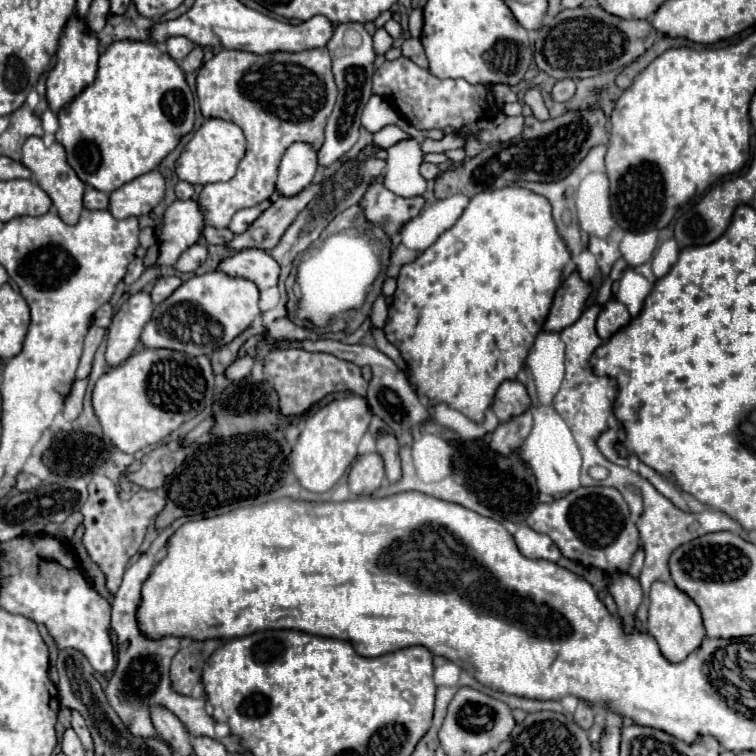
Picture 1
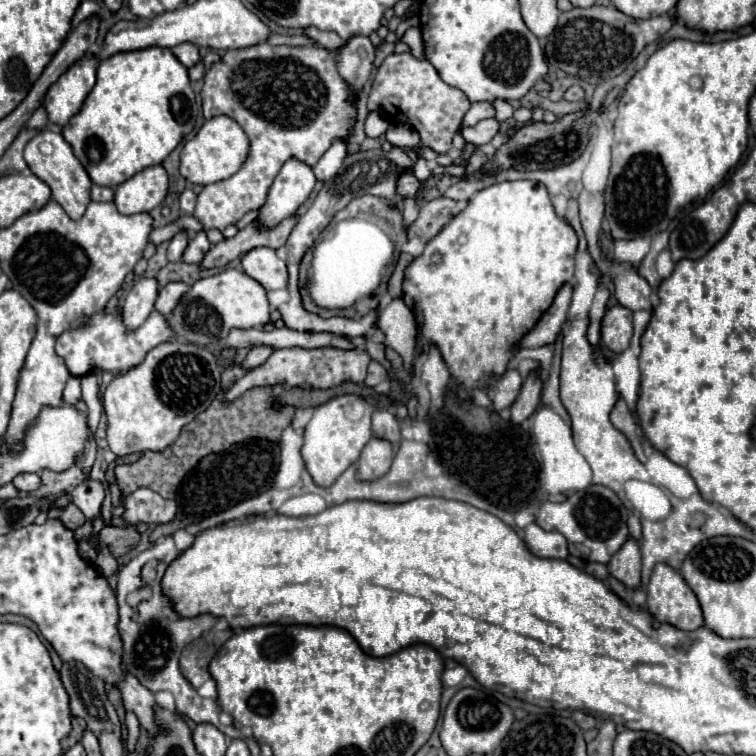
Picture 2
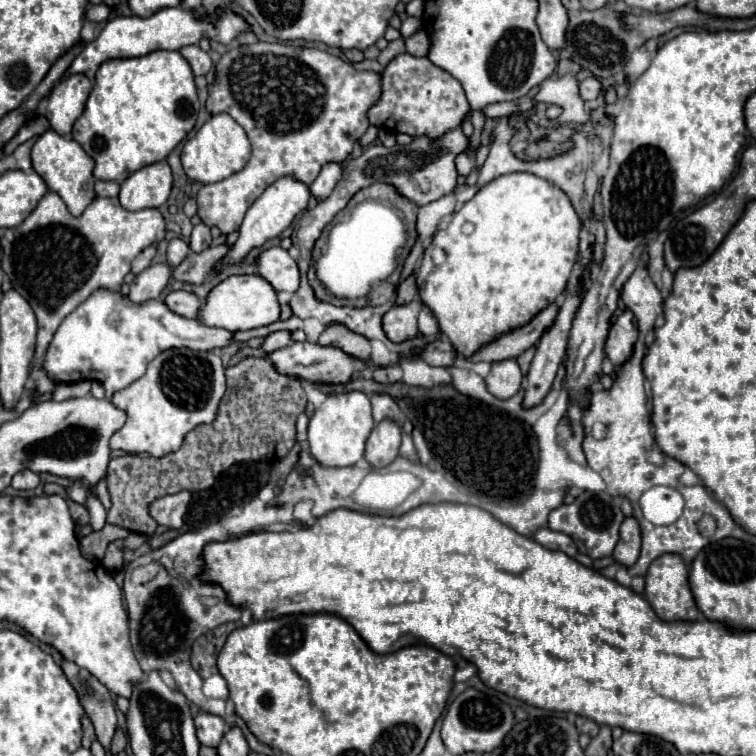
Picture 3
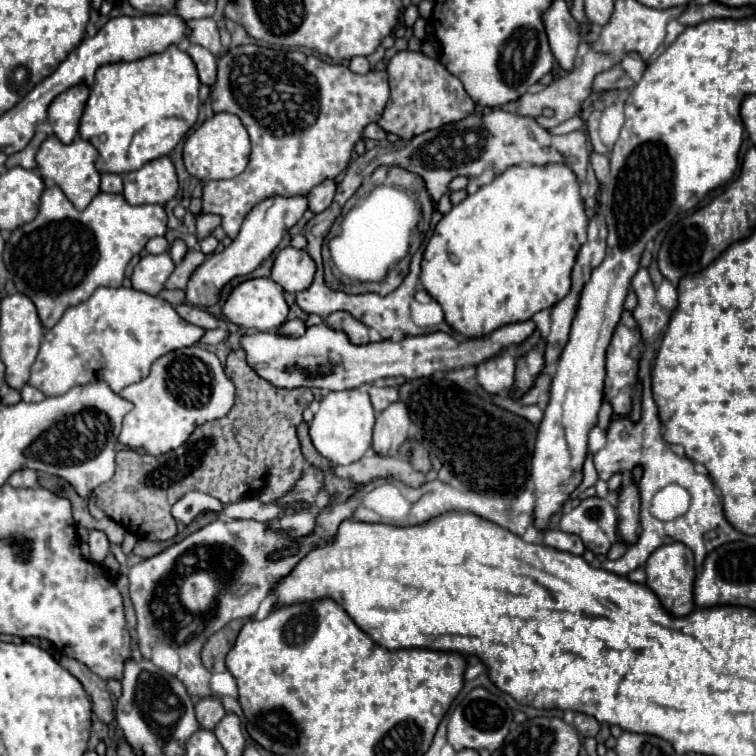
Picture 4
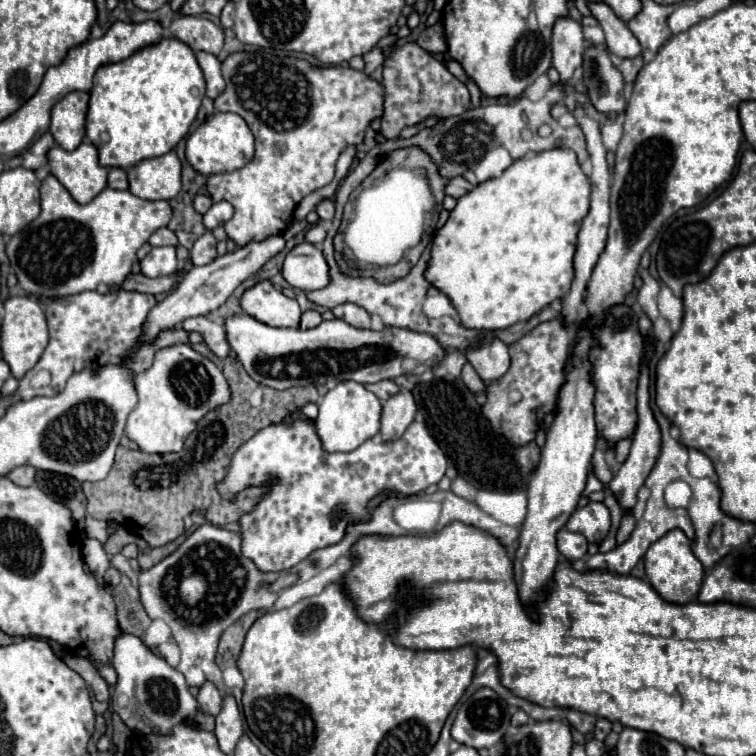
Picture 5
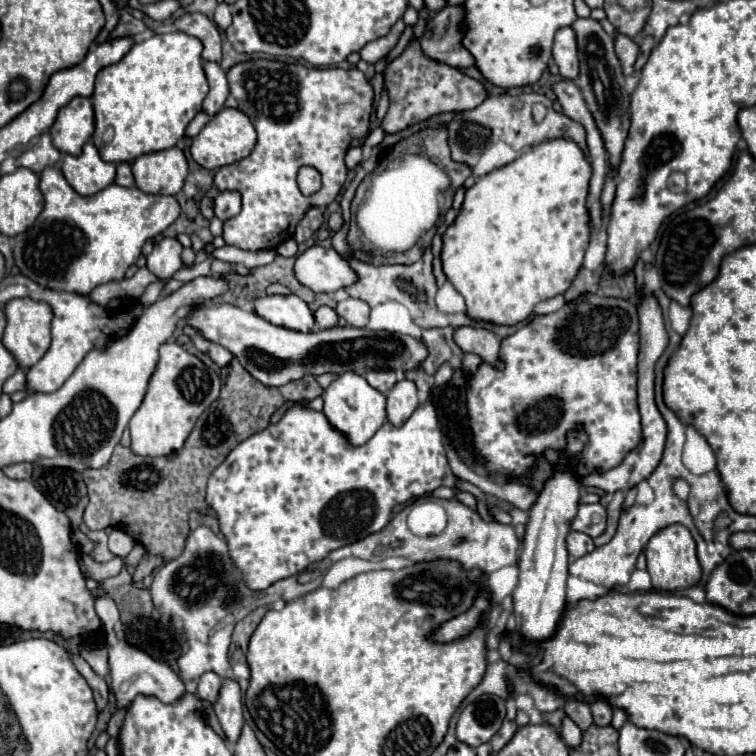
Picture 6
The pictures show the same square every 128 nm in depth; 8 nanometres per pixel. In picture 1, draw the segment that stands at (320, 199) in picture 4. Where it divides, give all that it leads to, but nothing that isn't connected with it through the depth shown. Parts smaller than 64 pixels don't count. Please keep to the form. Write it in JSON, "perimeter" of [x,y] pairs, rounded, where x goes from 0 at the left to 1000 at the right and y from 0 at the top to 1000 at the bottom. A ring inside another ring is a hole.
{"perimeter":[[[450,32],[439,53],[431,58],[431,63],[437,66],[437,74],[439,74],[439,93],[442,93],[442,106],[447,114],[447,132],[431,164],[429,190],[421,198],[421,214],[426,220],[434,220],[450,212],[474,185],[476,153],[487,130],[492,127],[492,98],[495,98],[495,77],[497,77],[492,66],[492,48],[481,40],[479,32]]]}

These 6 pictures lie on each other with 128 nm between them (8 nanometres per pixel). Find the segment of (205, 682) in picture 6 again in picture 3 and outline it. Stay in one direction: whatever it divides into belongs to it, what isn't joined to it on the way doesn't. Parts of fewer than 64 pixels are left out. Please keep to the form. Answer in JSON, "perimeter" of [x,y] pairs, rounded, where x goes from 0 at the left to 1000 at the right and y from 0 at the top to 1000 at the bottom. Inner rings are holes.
{"perimeter":[[[265,942],[259,947],[257,958],[259,958],[259,974],[262,974],[265,984],[272,989],[288,989],[296,968],[302,966],[302,960],[296,958],[294,950],[288,950],[283,944],[272,944],[272,942]]]}

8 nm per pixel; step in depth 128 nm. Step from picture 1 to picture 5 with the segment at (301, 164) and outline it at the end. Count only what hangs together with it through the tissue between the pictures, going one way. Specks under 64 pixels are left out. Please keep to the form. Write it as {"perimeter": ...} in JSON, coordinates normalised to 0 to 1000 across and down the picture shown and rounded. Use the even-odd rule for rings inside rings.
{"perimeter":[[[362,310],[362,312],[354,312],[352,317],[333,317],[328,320],[325,325],[317,325],[317,328],[310,328],[310,333],[299,333],[296,339],[288,339],[286,344],[280,344],[278,349],[272,352],[254,352],[243,368],[241,368],[241,376],[235,376],[235,384],[230,381],[217,397],[212,397],[204,410],[196,415],[196,426],[193,426],[193,434],[190,434],[190,442],[196,450],[201,450],[212,437],[217,434],[230,434],[230,431],[238,431],[243,421],[251,421],[251,418],[265,418],[265,415],[278,415],[280,410],[291,407],[302,392],[310,386],[310,381],[323,373],[325,368],[331,368],[336,360],[341,360],[360,339],[365,339],[373,328],[376,328],[378,317],[370,312],[370,310]]]}

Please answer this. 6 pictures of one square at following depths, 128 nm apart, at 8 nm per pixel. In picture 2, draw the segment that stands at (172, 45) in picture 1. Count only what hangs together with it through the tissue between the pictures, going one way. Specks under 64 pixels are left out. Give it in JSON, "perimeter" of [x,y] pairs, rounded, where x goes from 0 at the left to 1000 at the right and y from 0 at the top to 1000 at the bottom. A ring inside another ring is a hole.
{"perimeter":[[[235,58],[233,63],[228,63],[228,71],[246,87],[257,87],[262,82],[262,61],[257,58]]]}

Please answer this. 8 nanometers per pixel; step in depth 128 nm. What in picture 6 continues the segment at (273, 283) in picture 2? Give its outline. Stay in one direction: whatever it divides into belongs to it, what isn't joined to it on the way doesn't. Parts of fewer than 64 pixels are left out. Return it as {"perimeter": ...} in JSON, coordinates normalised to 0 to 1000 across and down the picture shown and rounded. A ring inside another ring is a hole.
{"perimeter":[[[413,325],[392,339],[392,370],[415,386],[444,386],[471,373],[471,362],[442,328]]]}

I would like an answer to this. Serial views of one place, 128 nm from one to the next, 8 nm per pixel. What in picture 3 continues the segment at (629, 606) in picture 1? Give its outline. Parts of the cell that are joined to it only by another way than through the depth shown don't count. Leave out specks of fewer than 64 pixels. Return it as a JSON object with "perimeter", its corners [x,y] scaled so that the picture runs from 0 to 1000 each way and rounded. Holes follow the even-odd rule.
{"perimeter":[[[828,685],[820,696],[820,714],[812,725],[810,738],[823,746],[825,751],[833,751],[847,735],[847,696],[841,685]]]}

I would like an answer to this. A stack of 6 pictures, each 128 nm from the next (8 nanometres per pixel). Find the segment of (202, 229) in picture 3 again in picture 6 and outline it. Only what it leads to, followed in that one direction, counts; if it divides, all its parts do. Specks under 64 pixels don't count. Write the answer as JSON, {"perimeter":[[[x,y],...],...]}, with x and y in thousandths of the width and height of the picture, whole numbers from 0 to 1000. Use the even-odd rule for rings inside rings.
{"perimeter":[[[291,254],[283,265],[283,286],[294,294],[304,291],[317,280],[317,257],[315,254]]]}

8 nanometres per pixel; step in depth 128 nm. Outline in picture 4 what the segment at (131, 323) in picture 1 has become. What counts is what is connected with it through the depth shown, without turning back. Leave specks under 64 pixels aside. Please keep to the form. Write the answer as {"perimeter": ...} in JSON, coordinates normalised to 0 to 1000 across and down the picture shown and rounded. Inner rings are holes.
{"perimeter":[[[222,333],[209,336],[209,339],[190,339],[185,341],[185,347],[180,349],[177,360],[175,360],[175,381],[185,384],[190,389],[201,389],[206,392],[209,386],[217,384],[217,376],[222,370],[222,365],[230,357],[230,347],[225,344]]]}

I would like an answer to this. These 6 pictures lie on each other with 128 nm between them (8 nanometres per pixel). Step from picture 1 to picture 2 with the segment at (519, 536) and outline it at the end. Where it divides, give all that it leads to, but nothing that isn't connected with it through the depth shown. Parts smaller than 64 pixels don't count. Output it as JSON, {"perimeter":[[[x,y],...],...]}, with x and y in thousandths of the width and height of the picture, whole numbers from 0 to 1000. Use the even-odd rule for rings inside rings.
{"perimeter":[[[698,693],[693,698],[693,717],[698,728],[712,738],[741,738],[751,735],[749,712],[741,704],[722,704],[712,693]]]}

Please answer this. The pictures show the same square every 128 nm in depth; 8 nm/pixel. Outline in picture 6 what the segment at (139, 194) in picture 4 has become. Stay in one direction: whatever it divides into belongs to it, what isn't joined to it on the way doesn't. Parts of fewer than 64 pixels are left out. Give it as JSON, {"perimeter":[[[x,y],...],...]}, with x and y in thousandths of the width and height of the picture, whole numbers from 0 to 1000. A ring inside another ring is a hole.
{"perimeter":[[[222,196],[180,209],[175,214],[175,230],[180,246],[196,257],[230,259],[241,251],[249,230],[249,214],[238,196]]]}

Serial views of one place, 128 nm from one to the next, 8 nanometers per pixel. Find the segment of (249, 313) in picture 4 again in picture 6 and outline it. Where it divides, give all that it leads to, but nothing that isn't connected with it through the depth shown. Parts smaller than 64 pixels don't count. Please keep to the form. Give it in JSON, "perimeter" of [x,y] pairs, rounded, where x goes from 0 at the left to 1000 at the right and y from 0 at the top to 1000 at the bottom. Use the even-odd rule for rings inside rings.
{"perimeter":[[[389,389],[381,392],[347,392],[336,397],[336,413],[362,431],[376,431],[394,439],[410,439],[415,434],[413,410]]]}

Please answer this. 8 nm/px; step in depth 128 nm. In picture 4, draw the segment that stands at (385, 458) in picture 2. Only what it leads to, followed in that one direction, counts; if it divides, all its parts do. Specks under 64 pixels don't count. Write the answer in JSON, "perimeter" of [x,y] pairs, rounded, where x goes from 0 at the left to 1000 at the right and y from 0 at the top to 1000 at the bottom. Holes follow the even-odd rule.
{"perimeter":[[[521,532],[497,550],[492,593],[500,603],[524,603],[529,590],[540,582],[542,553],[537,534]]]}

